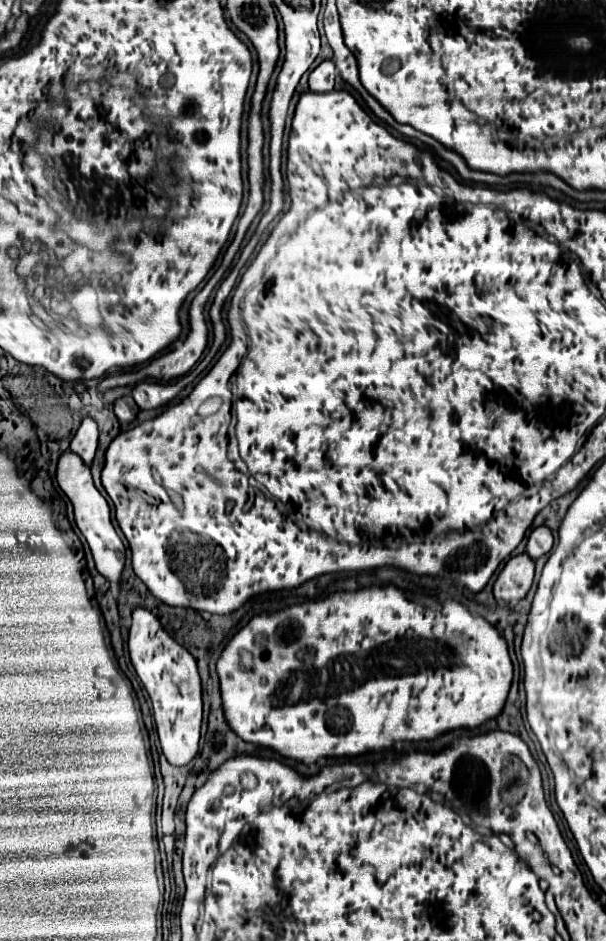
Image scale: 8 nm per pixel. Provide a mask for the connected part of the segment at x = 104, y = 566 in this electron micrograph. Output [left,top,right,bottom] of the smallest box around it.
[57,451,125,585]

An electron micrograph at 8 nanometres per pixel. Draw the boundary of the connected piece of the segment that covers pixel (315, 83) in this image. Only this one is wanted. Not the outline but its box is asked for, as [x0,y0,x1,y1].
[309,59,335,91]

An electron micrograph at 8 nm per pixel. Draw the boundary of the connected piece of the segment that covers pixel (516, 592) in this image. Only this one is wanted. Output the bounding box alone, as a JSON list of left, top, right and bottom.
[493,555,535,603]

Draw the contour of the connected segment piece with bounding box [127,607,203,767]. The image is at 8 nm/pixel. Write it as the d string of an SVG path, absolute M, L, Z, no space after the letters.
M137 607L131 613L127 645L131 663L151 697L153 718L163 755L173 767L183 767L197 755L201 737L203 687L197 671L197 661L183 645L179 645L165 631L161 621L149 609L143 607Z

